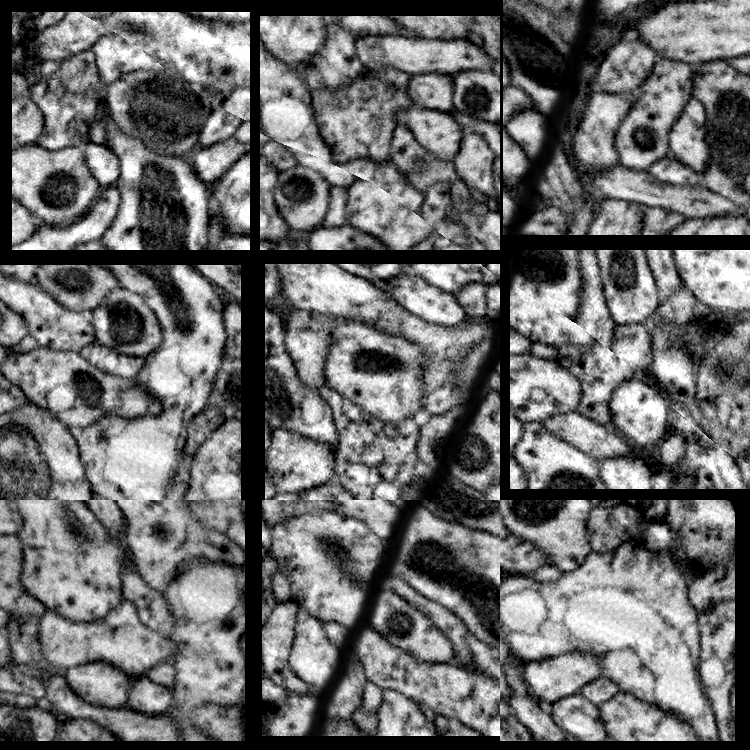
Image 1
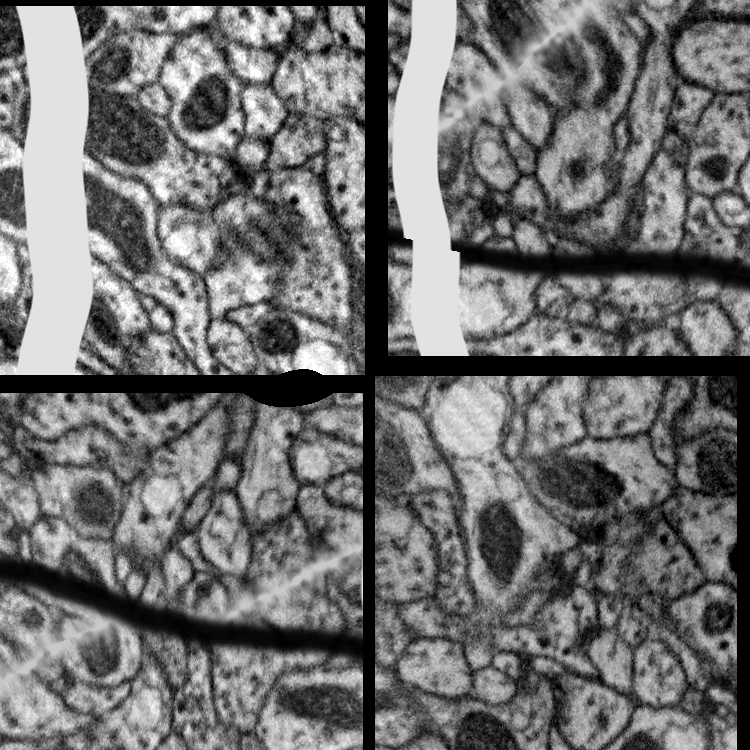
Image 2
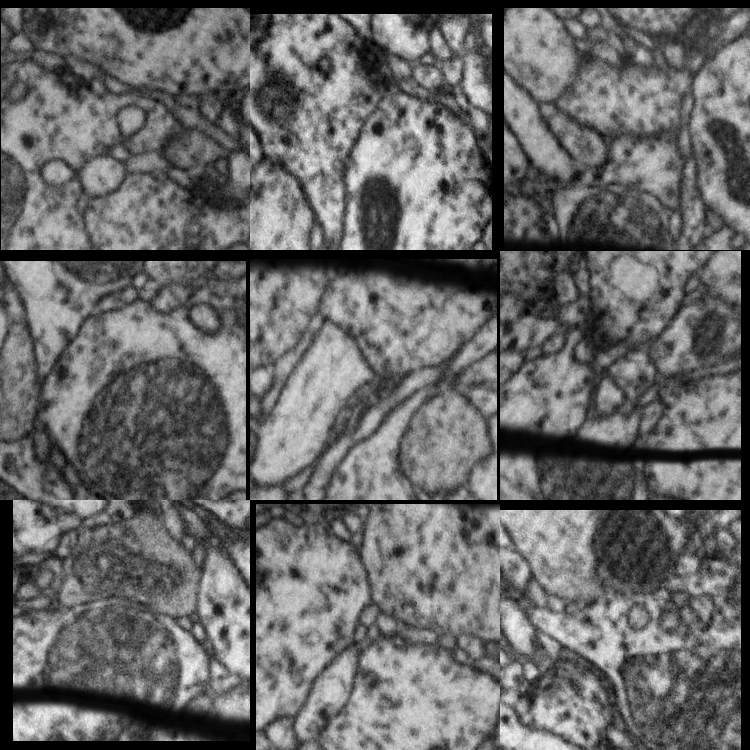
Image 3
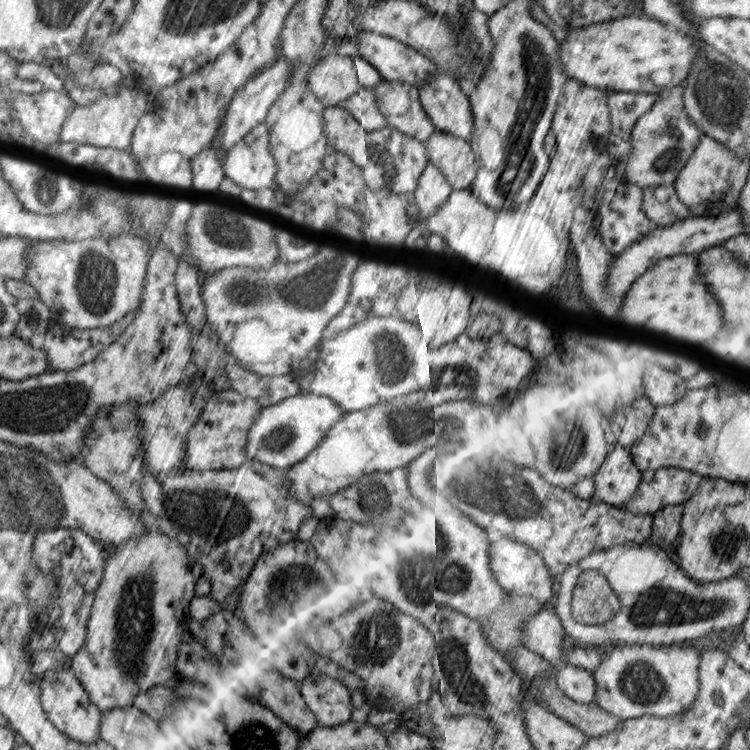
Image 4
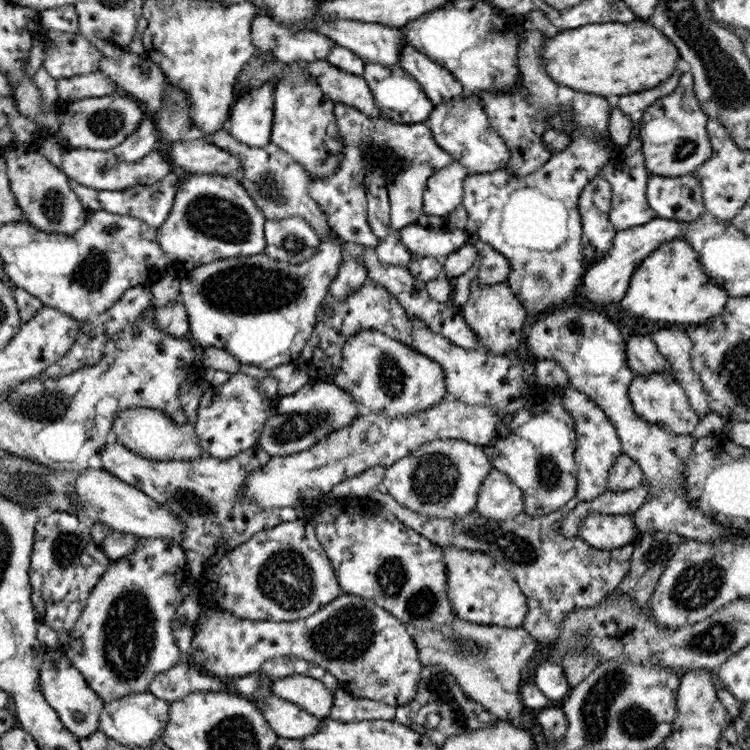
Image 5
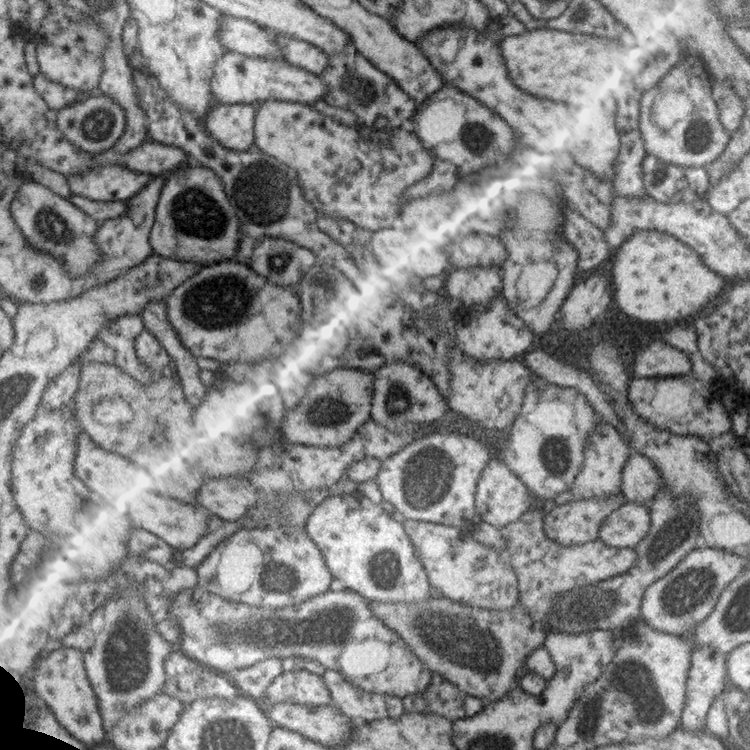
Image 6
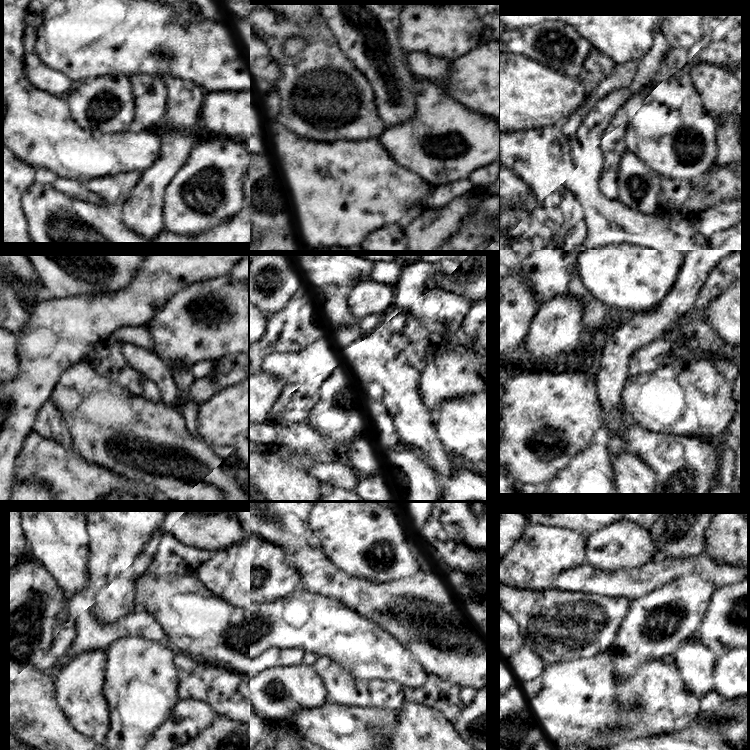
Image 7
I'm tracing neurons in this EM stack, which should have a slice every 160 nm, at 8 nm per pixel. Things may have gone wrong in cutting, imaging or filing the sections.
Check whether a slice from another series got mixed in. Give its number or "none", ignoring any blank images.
3

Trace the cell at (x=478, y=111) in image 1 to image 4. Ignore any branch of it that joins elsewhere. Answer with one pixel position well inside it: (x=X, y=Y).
(x=394, y=61)

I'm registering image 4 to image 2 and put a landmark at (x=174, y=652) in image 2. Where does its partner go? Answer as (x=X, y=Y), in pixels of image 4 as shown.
(x=190, y=304)

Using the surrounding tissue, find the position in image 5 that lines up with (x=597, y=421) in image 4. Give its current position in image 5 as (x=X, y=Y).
(x=585, y=468)

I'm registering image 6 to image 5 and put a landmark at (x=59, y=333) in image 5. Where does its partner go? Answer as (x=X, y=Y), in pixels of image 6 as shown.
(x=52, y=339)

